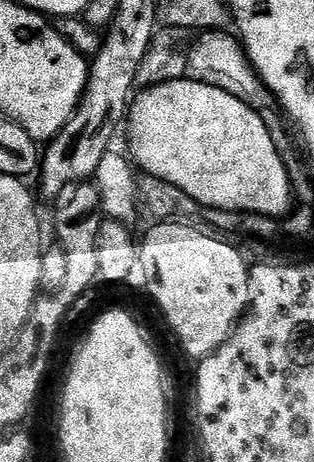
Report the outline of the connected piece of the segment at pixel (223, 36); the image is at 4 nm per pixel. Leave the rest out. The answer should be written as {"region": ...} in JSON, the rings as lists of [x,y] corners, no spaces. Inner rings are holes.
{"region":[[[227,30],[204,31],[200,35],[203,37],[195,45],[193,43],[190,45],[187,54],[187,70],[190,79],[209,86],[217,86],[217,90],[225,90],[233,94],[233,98],[245,102],[245,106],[249,106],[260,117],[266,119],[276,113],[277,101],[268,90],[267,84],[255,71],[247,53],[243,51],[242,43],[230,31],[228,32]]]}

